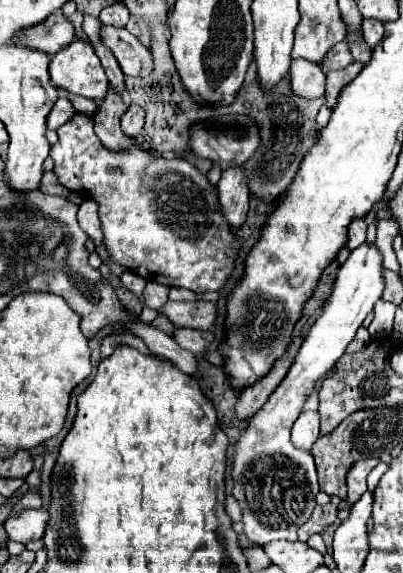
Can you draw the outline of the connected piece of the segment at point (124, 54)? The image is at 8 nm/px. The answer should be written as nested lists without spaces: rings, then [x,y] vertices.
[[[101,29],[103,43],[115,53],[125,77],[147,77],[153,71],[151,51],[127,29]]]

